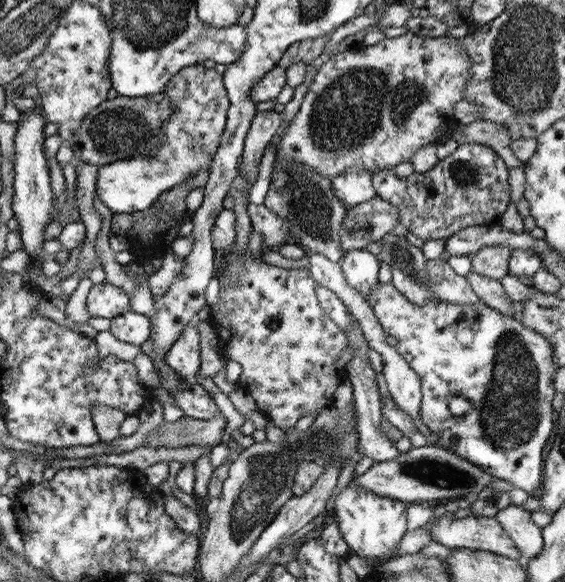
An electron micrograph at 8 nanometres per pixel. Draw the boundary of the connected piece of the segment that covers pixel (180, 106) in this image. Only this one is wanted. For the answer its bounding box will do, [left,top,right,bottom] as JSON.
[95,65,229,214]

